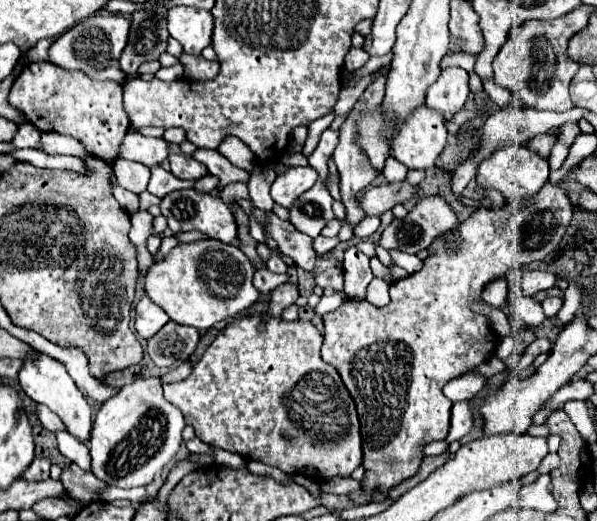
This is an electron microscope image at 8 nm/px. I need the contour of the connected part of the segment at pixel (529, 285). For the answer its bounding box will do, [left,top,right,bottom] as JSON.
[520,270,556,296]

